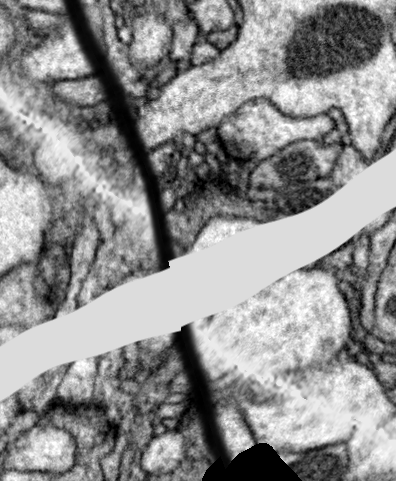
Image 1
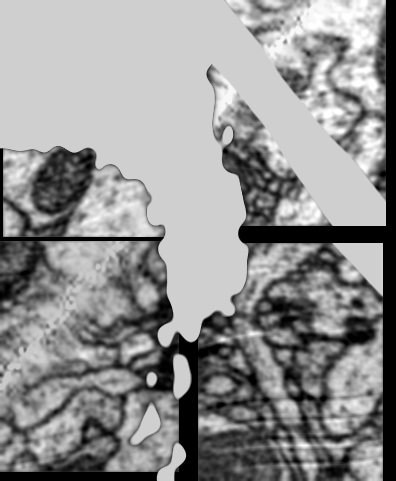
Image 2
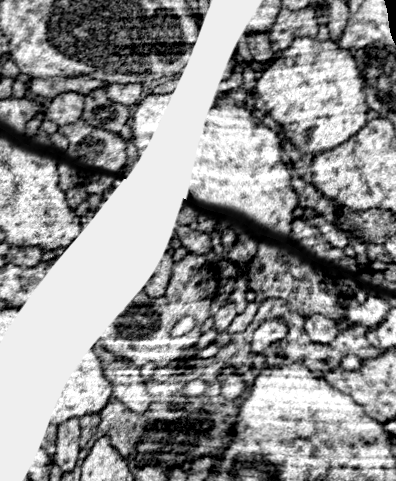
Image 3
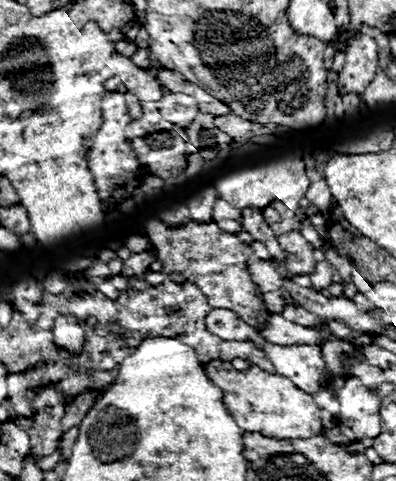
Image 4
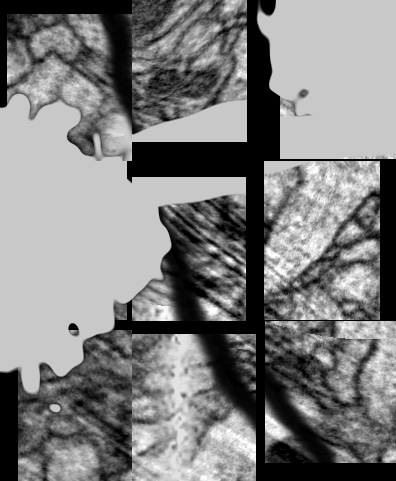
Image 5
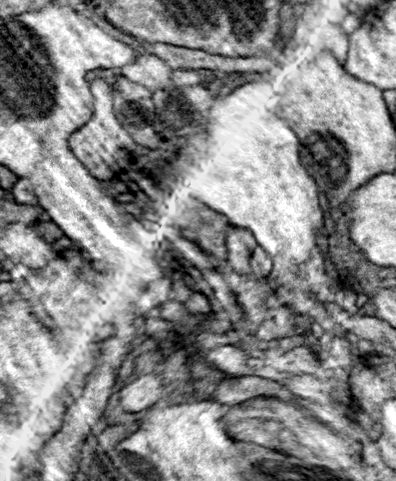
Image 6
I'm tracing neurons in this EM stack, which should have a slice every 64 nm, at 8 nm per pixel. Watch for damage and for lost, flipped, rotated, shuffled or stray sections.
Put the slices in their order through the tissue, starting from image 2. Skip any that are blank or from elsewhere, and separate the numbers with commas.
2, 6, 1, 5, 4, 3

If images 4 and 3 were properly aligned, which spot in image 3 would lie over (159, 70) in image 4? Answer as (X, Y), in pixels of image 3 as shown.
(36, 87)

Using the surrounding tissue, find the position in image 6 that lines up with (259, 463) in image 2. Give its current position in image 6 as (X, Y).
(105, 480)

